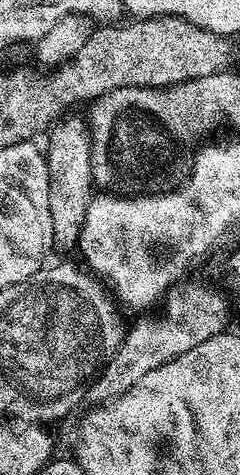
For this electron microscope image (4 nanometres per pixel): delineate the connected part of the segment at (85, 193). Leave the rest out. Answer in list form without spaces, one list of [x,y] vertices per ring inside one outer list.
[[[69,114],[51,128],[46,158],[50,173],[50,221],[54,221],[53,244],[64,251],[77,246],[86,221],[86,209],[94,194],[92,182],[92,132],[83,114]]]

